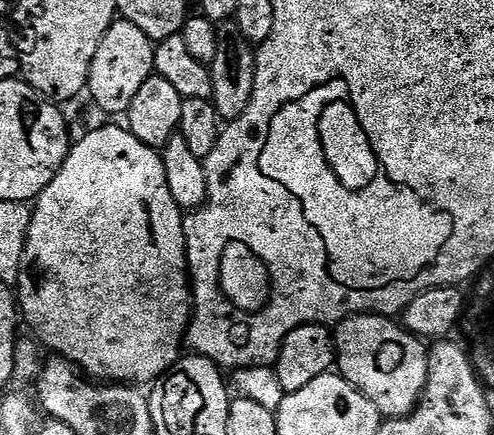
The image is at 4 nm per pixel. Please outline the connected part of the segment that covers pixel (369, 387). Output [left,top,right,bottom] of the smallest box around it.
[334,314,428,419]

